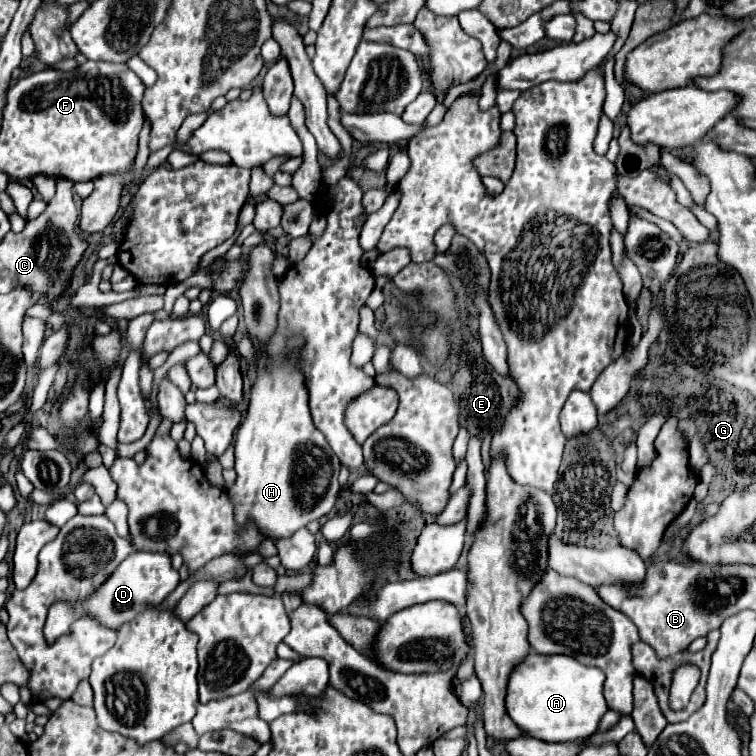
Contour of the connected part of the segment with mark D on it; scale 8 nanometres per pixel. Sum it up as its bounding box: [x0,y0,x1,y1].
[44,550,180,644]

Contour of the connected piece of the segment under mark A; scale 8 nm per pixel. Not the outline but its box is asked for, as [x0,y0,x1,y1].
[506,652,608,742]

